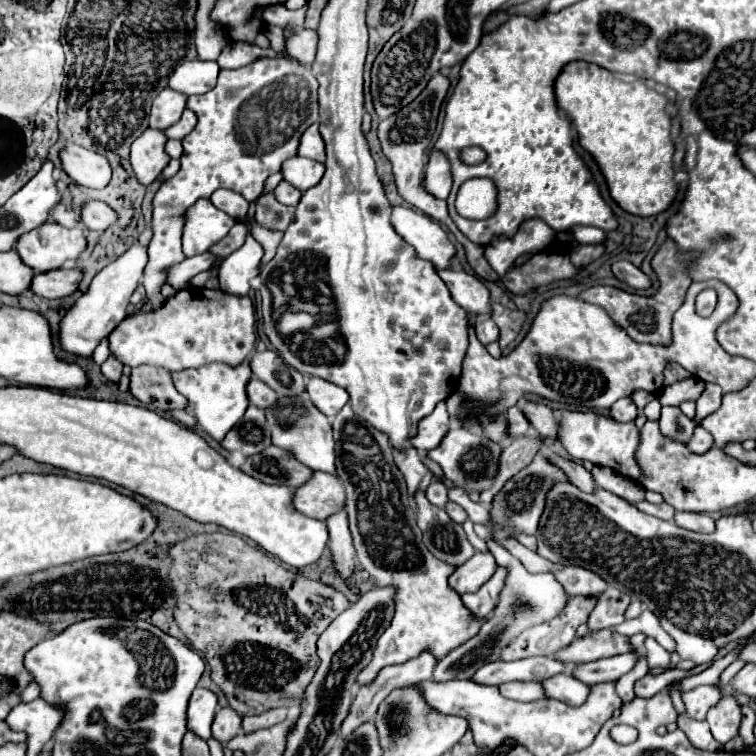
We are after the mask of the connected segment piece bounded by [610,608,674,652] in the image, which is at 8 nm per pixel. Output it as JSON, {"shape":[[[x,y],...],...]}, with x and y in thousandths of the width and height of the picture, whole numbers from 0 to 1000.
{"shape":[[[854,804],[844,817],[831,820],[831,823],[823,823],[823,825],[807,831],[807,833],[820,836],[820,839],[825,839],[825,841],[836,841],[836,839],[841,839],[841,836],[849,836],[849,839],[854,839],[854,841],[862,841],[862,844],[865,844],[873,854],[878,854],[884,862],[892,860],[889,844],[873,831],[870,817],[868,817],[857,804]]]}

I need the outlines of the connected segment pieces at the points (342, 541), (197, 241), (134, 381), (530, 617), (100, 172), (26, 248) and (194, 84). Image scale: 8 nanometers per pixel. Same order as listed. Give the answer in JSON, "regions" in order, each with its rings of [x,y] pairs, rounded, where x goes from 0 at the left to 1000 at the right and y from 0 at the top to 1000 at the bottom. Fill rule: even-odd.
{"regions":[[[[447,675],[444,680],[437,680],[431,685],[431,696],[437,704],[437,730],[439,730],[439,743],[442,754],[452,767],[460,767],[468,762],[471,754],[471,728],[466,720],[466,706],[460,701],[460,683],[458,675]]],[[[262,265],[246,286],[241,310],[243,336],[259,339],[275,333],[304,307],[310,296],[312,291],[307,291],[299,280],[291,280],[278,265]]],[[[188,481],[175,487],[172,519],[206,542],[249,542],[249,529],[233,516],[225,492],[212,484]]],[[[643,717],[643,720],[648,725],[648,730],[653,733],[656,743],[672,754],[669,772],[661,783],[661,794],[659,794],[656,804],[651,807],[651,812],[640,820],[635,836],[627,844],[622,844],[619,849],[595,860],[579,876],[579,881],[574,884],[574,899],[601,899],[601,897],[616,899],[616,897],[622,897],[627,884],[635,884],[638,878],[646,878],[646,876],[656,876],[661,870],[664,860],[677,847],[683,847],[688,836],[735,817],[749,804],[749,799],[754,794],[754,788],[749,786],[743,772],[730,759],[701,759],[690,749],[690,743],[683,741],[680,735],[675,735],[675,730],[667,730],[664,722],[659,722],[656,717]]],[[[90,190],[79,201],[79,212],[87,230],[106,246],[132,251],[146,241],[148,222],[143,209],[135,206],[132,201],[114,198],[101,190]]],[[[58,296],[48,307],[37,307],[21,320],[29,347],[48,362],[82,354],[87,344],[103,344],[116,320],[108,299],[85,302],[79,296]]],[[[267,79],[243,82],[228,95],[228,101],[222,106],[222,116],[233,119],[243,127],[272,124],[275,119],[283,116],[288,95],[291,95],[291,90],[286,82],[267,82]]]]}

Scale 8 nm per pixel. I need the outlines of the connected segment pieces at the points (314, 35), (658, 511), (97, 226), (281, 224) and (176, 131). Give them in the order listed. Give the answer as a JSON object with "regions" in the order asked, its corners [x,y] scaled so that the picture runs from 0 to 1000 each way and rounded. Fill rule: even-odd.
{"regions":[[[[402,40],[378,53],[378,69],[405,85],[413,85],[418,77],[418,63],[421,63],[421,42],[418,40]]],[[[849,661],[849,664],[841,664],[839,667],[847,677],[854,677],[854,680],[860,680],[860,683],[868,683],[868,685],[873,685],[873,688],[889,688],[889,683],[892,683],[892,672],[889,669],[884,669],[881,664],[876,664],[876,667],[860,667],[860,664],[854,664],[854,661]]],[[[119,265],[119,267],[111,270],[111,275],[108,275],[108,294],[111,294],[111,299],[119,302],[119,304],[138,307],[138,304],[143,304],[153,291],[156,291],[156,283],[148,280],[148,275],[140,272],[138,267],[124,267],[124,265]]],[[[354,254],[339,265],[339,294],[360,302],[360,304],[378,304],[389,288],[389,275],[376,272],[365,265],[362,254]]],[[[243,146],[241,156],[228,169],[222,169],[217,177],[225,185],[241,185],[241,183],[246,183],[257,172],[257,167],[259,167],[259,151],[251,148],[251,146]]]]}

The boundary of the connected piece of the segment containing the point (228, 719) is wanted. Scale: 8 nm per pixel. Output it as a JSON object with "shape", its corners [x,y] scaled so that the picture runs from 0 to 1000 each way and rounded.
{"shape":[[[291,937],[280,955],[280,976],[299,984],[307,974],[317,968],[317,944],[312,944],[307,937]]]}

